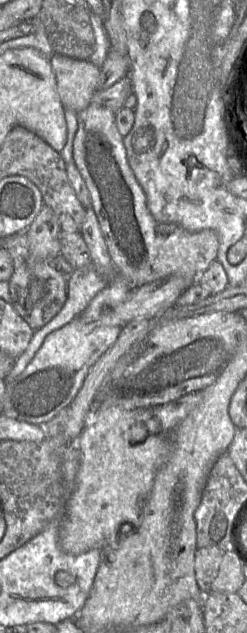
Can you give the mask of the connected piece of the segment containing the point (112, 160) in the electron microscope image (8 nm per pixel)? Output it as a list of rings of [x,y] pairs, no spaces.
[[[91,102],[77,113],[78,128],[73,140],[73,160],[90,193],[93,209],[108,253],[119,275],[132,287],[177,274],[198,283],[201,274],[216,260],[219,240],[216,232],[191,232],[175,223],[158,222],[150,213],[146,195],[135,178],[118,132],[115,113]]]

